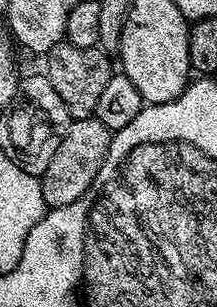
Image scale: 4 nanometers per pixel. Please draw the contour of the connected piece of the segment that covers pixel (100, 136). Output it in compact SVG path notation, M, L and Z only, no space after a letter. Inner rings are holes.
M96 117L76 118L71 121L70 127L64 132L64 140L60 140L60 148L52 155L52 160L48 160L48 168L40 175L42 183L42 195L47 207L64 208L72 204L96 180L100 168L106 159L106 153L110 147L112 132L100 124Z

